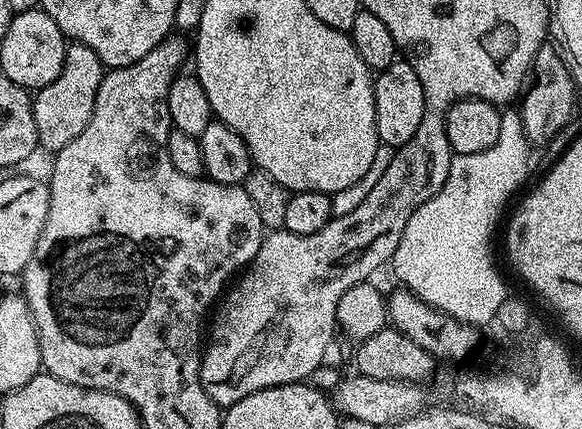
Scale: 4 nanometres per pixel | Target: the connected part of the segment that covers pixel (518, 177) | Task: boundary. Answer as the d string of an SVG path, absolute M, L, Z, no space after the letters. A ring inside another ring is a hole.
M505 110L500 117L498 141L494 146L482 153L453 154L446 185L442 185L442 189L438 189L430 201L414 209L410 221L406 221L406 229L402 229L402 241L398 241L398 249L394 249L392 254L390 268L403 290L460 323L481 325L480 323L488 323L499 316L506 291L504 279L492 256L492 234L496 231L496 222L499 221L508 198L528 179L528 150L530 144L517 112Z

